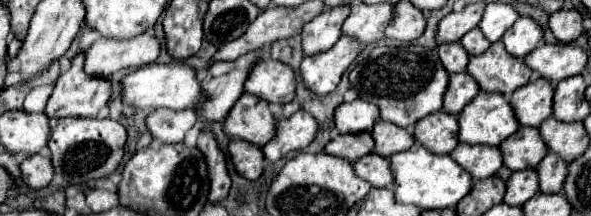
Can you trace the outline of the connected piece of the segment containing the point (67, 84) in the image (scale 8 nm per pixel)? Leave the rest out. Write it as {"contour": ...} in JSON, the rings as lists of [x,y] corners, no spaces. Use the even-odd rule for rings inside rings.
{"contour":[[[84,55],[72,59],[72,67],[62,73],[54,85],[44,113],[60,117],[96,117],[110,99],[110,83],[84,73]]]}

